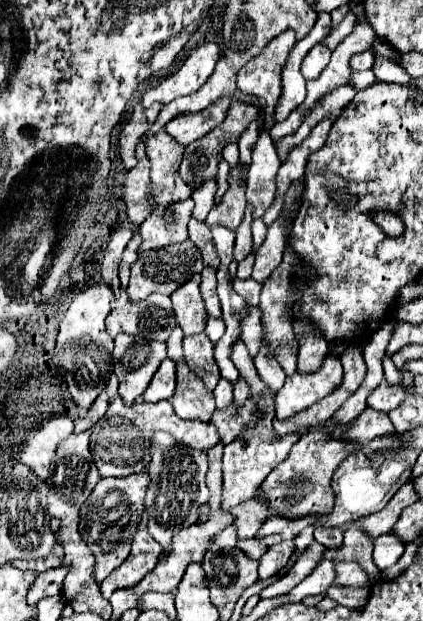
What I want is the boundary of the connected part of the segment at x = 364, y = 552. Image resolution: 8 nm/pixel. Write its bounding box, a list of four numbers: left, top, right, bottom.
[322,527,380,582]

